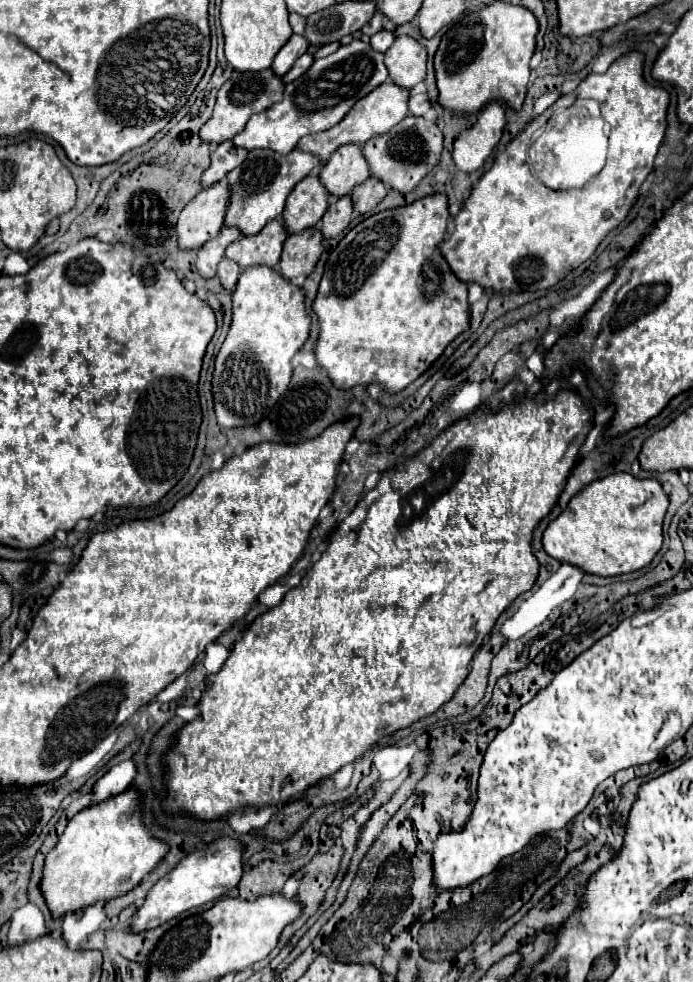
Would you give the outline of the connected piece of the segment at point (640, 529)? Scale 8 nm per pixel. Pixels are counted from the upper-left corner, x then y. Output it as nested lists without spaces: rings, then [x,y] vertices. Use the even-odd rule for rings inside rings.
[[[626,472],[610,474],[588,484],[566,510],[544,530],[544,550],[588,574],[618,576],[636,572],[652,562],[662,548],[662,520],[668,510],[668,494],[654,478],[634,478]]]

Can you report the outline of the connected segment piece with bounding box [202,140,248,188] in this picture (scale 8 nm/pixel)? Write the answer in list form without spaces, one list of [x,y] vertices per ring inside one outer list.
[[[230,140],[218,144],[218,148],[212,152],[212,162],[210,168],[202,176],[202,186],[208,188],[210,184],[222,180],[230,170],[234,170],[242,160],[246,160],[248,150],[234,146]]]

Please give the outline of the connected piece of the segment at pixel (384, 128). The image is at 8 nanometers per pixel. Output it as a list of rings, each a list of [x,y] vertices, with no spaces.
[[[388,80],[388,82],[380,84],[378,88],[374,88],[368,96],[358,100],[358,104],[354,104],[354,108],[344,116],[342,124],[336,124],[334,128],[330,128],[326,132],[318,132],[314,136],[302,138],[298,142],[298,148],[304,150],[304,152],[312,152],[322,162],[326,162],[332,156],[332,152],[336,152],[340,146],[344,146],[344,144],[364,144],[370,138],[392,130],[394,124],[400,124],[408,116],[408,100],[410,100],[410,90],[406,90],[406,88]]]

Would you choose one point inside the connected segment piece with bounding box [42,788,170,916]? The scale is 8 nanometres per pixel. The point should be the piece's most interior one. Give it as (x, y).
(106, 850)

